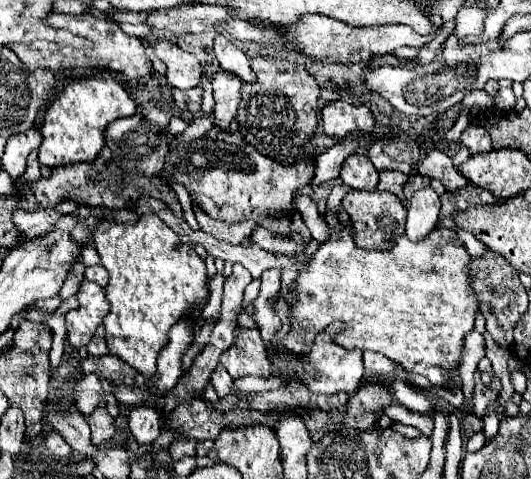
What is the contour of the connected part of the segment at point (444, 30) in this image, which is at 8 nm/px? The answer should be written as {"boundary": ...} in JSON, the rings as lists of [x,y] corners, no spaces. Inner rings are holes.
{"boundary":[[[447,21],[443,23],[441,27],[439,27],[438,33],[434,40],[432,40],[426,46],[430,49],[439,49],[450,36],[450,34],[453,32],[455,26],[455,21]]]}

